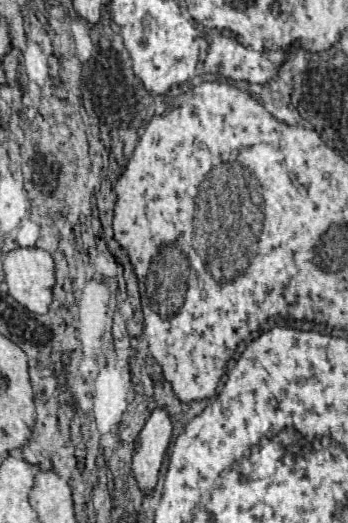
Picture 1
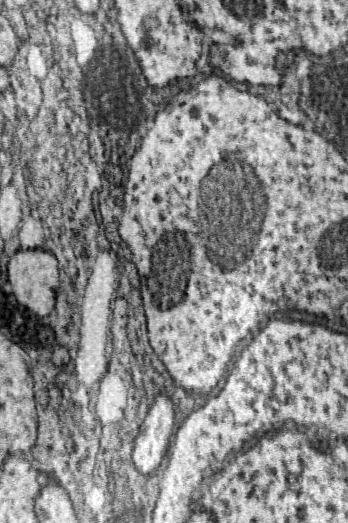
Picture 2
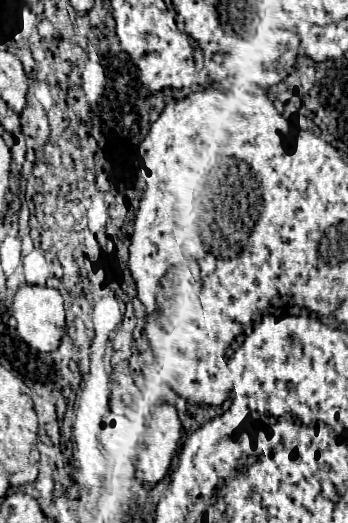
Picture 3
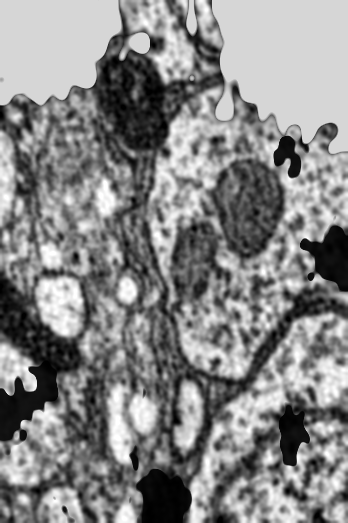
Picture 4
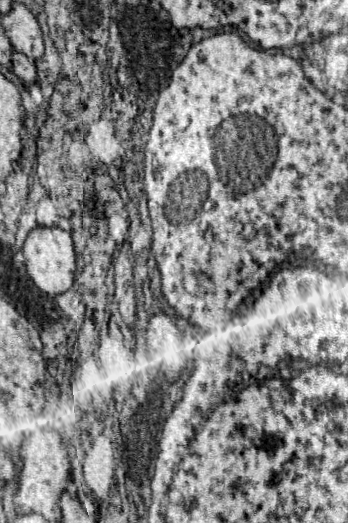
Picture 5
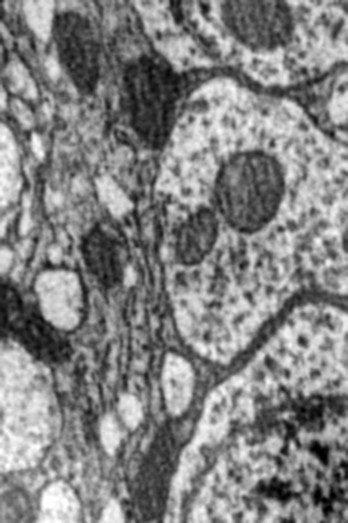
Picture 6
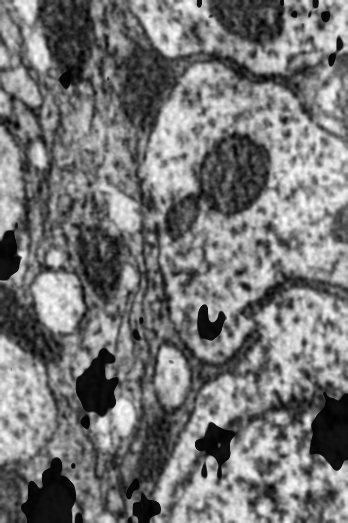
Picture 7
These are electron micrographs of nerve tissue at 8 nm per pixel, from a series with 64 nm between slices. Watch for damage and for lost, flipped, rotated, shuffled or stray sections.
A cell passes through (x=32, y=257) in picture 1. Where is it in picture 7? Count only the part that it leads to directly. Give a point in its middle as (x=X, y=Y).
(x=59, y=301)

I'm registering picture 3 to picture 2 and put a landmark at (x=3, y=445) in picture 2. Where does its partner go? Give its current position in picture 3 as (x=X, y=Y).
(x=2, y=479)

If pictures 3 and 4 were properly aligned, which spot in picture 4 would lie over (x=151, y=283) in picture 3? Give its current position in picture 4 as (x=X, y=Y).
(x=165, y=259)

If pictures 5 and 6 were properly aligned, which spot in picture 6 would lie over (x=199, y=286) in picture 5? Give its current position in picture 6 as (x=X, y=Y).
(x=211, y=331)

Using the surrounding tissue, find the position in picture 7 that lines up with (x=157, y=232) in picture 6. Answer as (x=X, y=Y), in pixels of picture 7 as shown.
(x=153, y=235)

